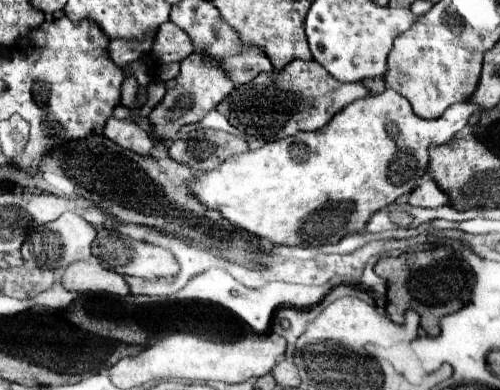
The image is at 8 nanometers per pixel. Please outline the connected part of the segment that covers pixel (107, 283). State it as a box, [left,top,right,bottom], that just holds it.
[61,261,129,297]

